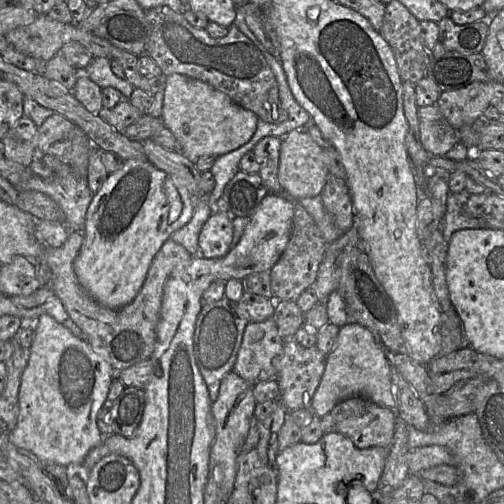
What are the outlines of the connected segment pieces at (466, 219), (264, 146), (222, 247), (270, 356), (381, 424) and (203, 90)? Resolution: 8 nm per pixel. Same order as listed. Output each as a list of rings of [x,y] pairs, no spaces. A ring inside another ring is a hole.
[[[466,190],[448,194],[446,212],[441,223],[441,231],[446,242],[450,242],[456,231],[466,228],[485,228],[484,218],[472,218],[465,213],[464,203],[469,196]]]
[[[264,137],[252,149],[260,163],[259,175],[270,193],[285,194],[278,180],[282,138]]]
[[[213,211],[199,234],[199,254],[209,259],[225,256],[232,248],[233,233],[233,220]]]
[[[272,317],[261,322],[249,322],[232,370],[252,386],[275,379],[276,362],[284,342]]]
[[[354,396],[340,401],[330,413],[335,420],[336,431],[349,437],[358,449],[390,447],[396,423],[395,410],[380,406],[367,398]]]
[[[182,74],[166,76],[162,121],[176,137],[180,152],[195,161],[203,156],[221,156],[246,144],[254,135],[257,115],[233,102],[208,83]]]

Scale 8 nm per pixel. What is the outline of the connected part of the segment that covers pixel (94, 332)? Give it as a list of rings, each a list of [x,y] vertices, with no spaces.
[[[70,231],[67,240],[61,247],[51,248],[42,245],[41,259],[45,259],[51,270],[50,289],[61,300],[71,320],[81,329],[84,338],[91,344],[92,348],[110,363],[115,372],[118,372],[140,361],[149,359],[153,354],[156,345],[156,328],[160,318],[165,283],[178,264],[186,263],[193,256],[184,246],[172,239],[168,239],[155,255],[145,282],[133,301],[122,308],[110,309],[98,303],[85,291],[74,272],[74,261],[79,254],[83,239],[83,232]]]

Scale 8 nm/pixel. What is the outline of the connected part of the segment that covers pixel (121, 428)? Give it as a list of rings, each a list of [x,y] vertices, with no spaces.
[[[126,386],[110,408],[113,434],[132,436],[141,422],[144,408],[144,389]]]

